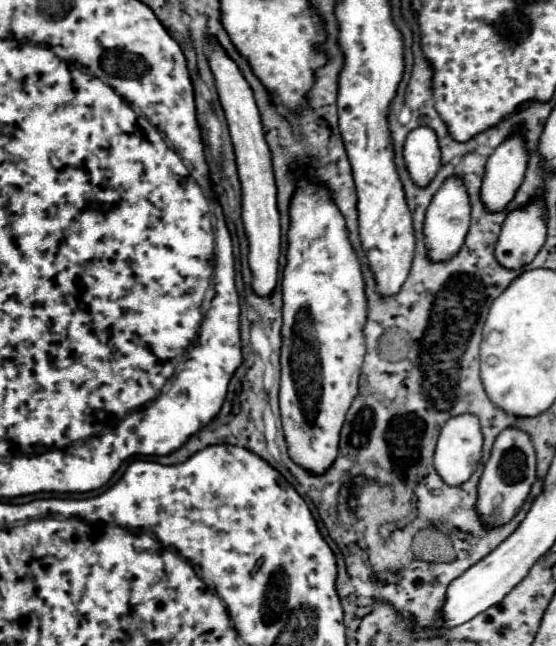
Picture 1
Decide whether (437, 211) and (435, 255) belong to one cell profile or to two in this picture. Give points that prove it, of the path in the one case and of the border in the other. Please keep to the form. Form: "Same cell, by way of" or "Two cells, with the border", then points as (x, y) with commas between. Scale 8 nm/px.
Same cell, by way of (435, 220), (436, 254)

